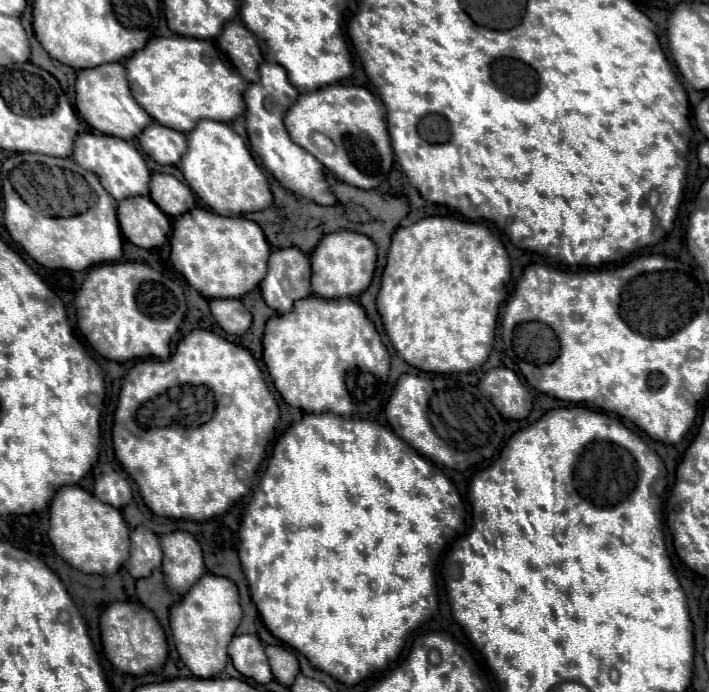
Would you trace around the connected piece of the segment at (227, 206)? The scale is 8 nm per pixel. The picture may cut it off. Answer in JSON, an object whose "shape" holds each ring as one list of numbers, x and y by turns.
{"shape":[[199,120,187,134,187,152,181,162,181,172,189,188,217,214,239,216,243,212,265,210,273,202,269,180,263,168,255,162,245,140,231,128,231,124,217,120]]}

